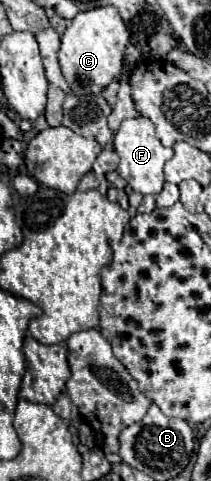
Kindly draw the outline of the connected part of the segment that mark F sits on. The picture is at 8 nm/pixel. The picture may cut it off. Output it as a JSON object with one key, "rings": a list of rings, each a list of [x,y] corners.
{"rings":[[[136,116],[132,120],[124,120],[120,130],[114,136],[114,150],[120,156],[118,174],[132,186],[138,194],[158,194],[164,186],[164,164],[172,158],[172,148],[164,148],[156,136],[154,124],[144,118]]]}

